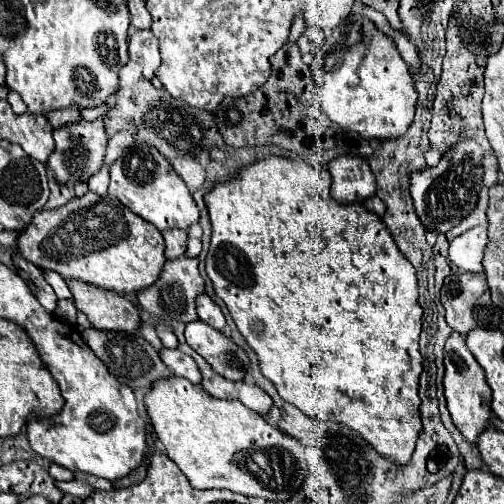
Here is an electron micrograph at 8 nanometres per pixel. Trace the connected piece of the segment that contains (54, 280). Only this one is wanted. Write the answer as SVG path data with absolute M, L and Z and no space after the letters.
M44 270L44 278L46 278L46 282L54 288L54 292L56 292L58 298L66 298L66 300L72 298L72 294L70 294L66 282L60 278L60 274L56 274L56 272L52 272L52 270Z

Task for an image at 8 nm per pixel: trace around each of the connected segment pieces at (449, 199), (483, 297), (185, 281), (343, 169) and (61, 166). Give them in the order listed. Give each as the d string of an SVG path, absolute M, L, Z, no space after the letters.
M462 142L454 150L446 152L436 166L410 174L410 196L424 230L438 234L448 232L474 210L482 188L482 156L484 152L476 142Z
M452 274L442 286L442 306L446 308L446 322L452 330L466 336L472 328L498 328L500 308L490 300L490 288L484 274Z
M180 256L180 258L174 258L174 260L166 262L166 268L162 270L158 282L152 288L146 288L146 290L138 292L138 302L148 314L160 318L166 324L174 324L174 322L184 322L186 324L186 322L192 322L192 320L198 318L194 300L202 292L204 292L204 278L198 272L198 258Z
M340 156L328 164L332 176L332 198L340 204L364 202L374 196L376 178L362 158Z
M104 118L96 122L78 122L78 124L68 124L64 128L54 130L54 140L56 140L56 150L52 152L52 158L48 158L48 166L54 170L58 182L68 182L74 184L78 180L88 180L94 170L100 170L108 146L108 138L104 132Z

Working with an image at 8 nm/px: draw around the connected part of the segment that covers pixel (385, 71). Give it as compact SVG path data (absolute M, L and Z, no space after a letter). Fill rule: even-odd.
M360 6L354 8L348 18L328 34L328 50L324 52L324 42L312 55L302 56L302 62L312 72L314 94L312 106L322 118L328 118L342 130L352 130L362 139L390 140L402 136L412 120L416 110L416 88L410 78L410 66L402 60L394 40L376 28L362 12ZM334 52L340 52L338 66L326 68L324 60Z

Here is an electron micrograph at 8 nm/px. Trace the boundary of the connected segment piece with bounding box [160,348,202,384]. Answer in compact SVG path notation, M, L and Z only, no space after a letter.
M164 348L164 350L160 350L160 356L162 356L164 364L172 370L174 376L186 378L186 380L190 380L192 384L200 384L202 376L200 376L200 372L198 372L198 366L196 366L194 358L190 358L188 354L180 352L178 348L176 348L176 350Z

